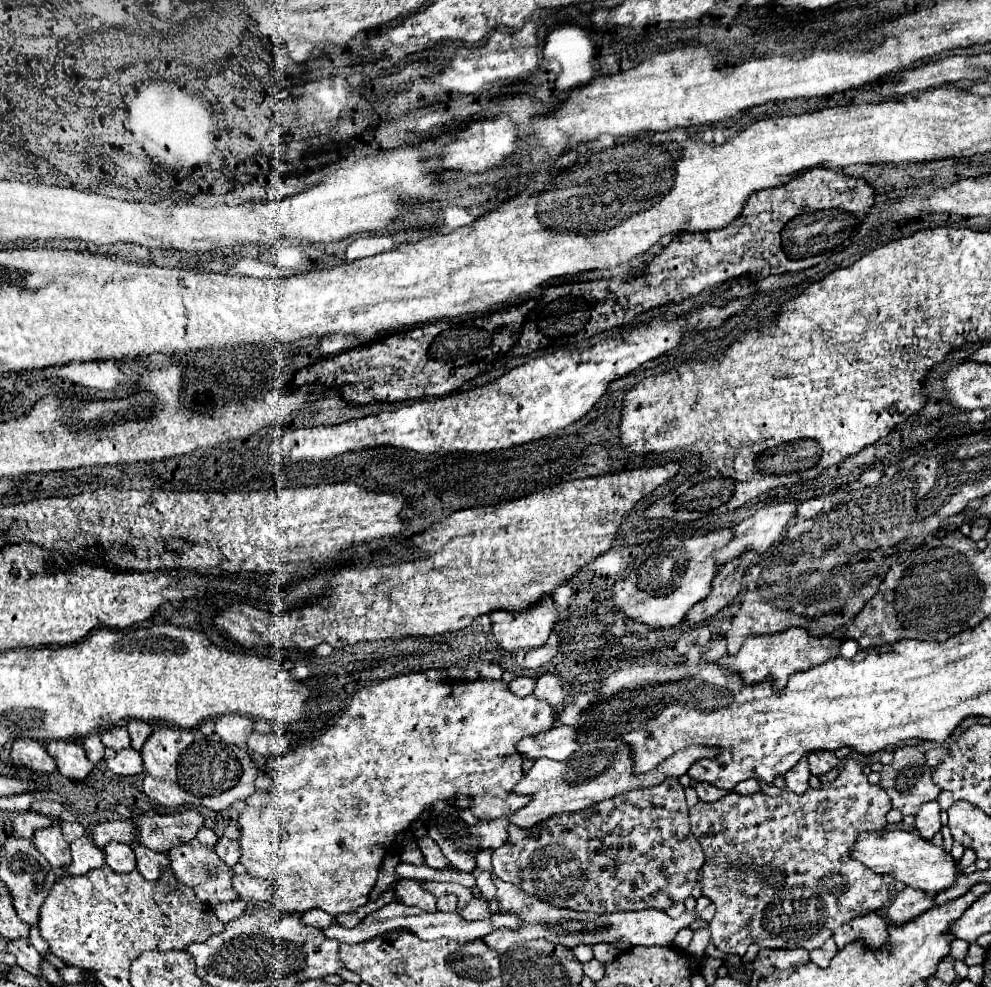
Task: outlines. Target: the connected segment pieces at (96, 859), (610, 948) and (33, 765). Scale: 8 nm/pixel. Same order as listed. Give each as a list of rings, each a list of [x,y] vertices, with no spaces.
[[[89,836],[77,838],[73,842],[73,862],[69,866],[63,866],[65,874],[87,874],[89,870],[101,868],[105,862],[105,854],[99,848],[93,848],[93,842]]]
[[[601,942],[601,944],[595,944],[595,946],[593,946],[593,954],[595,954],[595,958],[597,958],[599,962],[611,962],[611,960],[615,960],[615,956],[621,954],[621,950],[617,950],[615,944],[605,944],[605,942]]]
[[[21,738],[13,742],[11,748],[11,758],[15,764],[25,766],[33,772],[55,772],[55,764],[53,758],[45,752],[45,746],[37,740],[29,740],[29,738]]]

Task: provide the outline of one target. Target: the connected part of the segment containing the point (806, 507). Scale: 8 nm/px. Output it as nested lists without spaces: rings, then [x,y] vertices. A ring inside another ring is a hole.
[[[813,498],[804,501],[797,509],[799,518],[808,520],[815,517],[823,509],[823,501],[820,498]]]

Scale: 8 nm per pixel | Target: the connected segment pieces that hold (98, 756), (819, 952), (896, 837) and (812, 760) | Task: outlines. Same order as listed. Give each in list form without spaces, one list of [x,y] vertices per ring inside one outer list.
[[[91,734],[91,736],[87,736],[87,738],[83,740],[83,750],[85,750],[87,758],[89,758],[93,764],[99,762],[99,760],[103,760],[105,746],[101,744],[101,740],[99,740],[97,734]]]
[[[831,938],[831,940],[827,940],[821,948],[817,948],[817,950],[811,952],[811,962],[815,962],[815,964],[821,966],[821,968],[827,968],[835,954],[837,954],[837,944],[835,944],[835,940]]]
[[[907,830],[861,832],[855,844],[851,846],[851,858],[859,860],[877,874],[891,874],[895,880],[903,882],[905,886],[925,892],[941,892],[949,888],[957,874],[957,862],[951,858],[951,854],[947,854],[939,846],[933,846],[917,832],[907,832]]]
[[[811,752],[807,756],[809,764],[811,764],[811,774],[813,776],[821,776],[825,772],[829,772],[831,768],[839,766],[839,758],[833,752]]]

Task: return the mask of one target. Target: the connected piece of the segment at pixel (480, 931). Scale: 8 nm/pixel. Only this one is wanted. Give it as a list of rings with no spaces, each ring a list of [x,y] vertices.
[[[389,902],[385,904],[381,910],[369,914],[367,918],[363,918],[355,928],[345,928],[337,922],[333,922],[331,926],[323,928],[323,934],[327,938],[333,938],[333,940],[339,940],[339,942],[365,942],[365,940],[371,940],[371,938],[377,938],[385,932],[395,932],[395,930],[407,930],[407,932],[413,932],[417,934],[421,940],[439,940],[441,936],[445,938],[453,938],[457,942],[469,942],[469,940],[477,940],[477,938],[483,938],[487,936],[489,932],[497,930],[497,928],[517,928],[517,916],[513,914],[503,914],[503,912],[497,912],[493,914],[491,918],[487,920],[481,920],[481,922],[469,922],[469,920],[463,920],[459,914],[445,914],[445,912],[425,912],[421,908],[409,908],[409,906],[403,906],[403,904],[397,904],[397,902]]]

